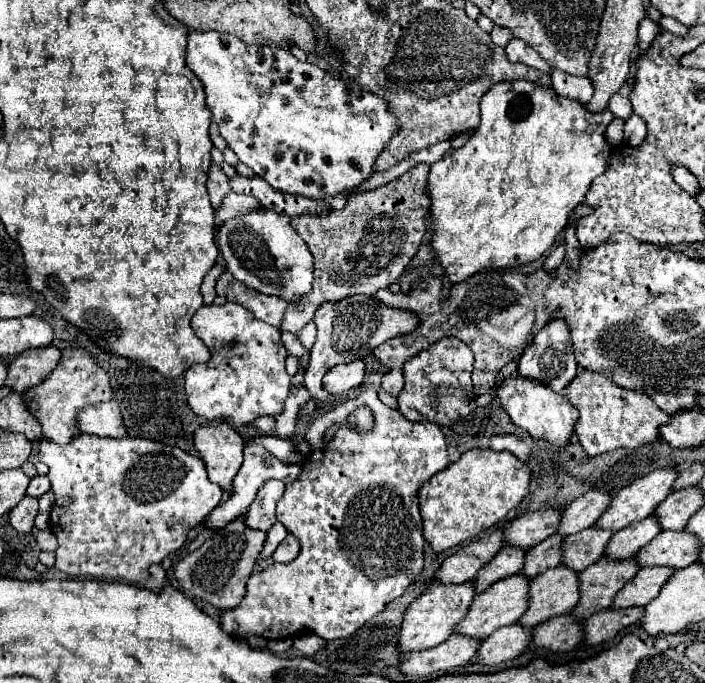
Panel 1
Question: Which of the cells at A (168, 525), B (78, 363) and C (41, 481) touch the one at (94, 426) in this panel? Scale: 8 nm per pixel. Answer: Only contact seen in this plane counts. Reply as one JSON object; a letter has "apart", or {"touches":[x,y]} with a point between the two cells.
{"A":{"touches":[104,436]},"B":{"touches":[88,406]},"C":"apart"}

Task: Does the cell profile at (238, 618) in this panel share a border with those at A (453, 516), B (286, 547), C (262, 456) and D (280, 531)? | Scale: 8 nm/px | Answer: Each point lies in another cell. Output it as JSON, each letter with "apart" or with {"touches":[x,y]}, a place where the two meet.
{"A":{"touches":[418,500]},"B":{"touches":[296,556]},"C":{"touches":[297,477]},"D":{"touches":[283,525]}}

